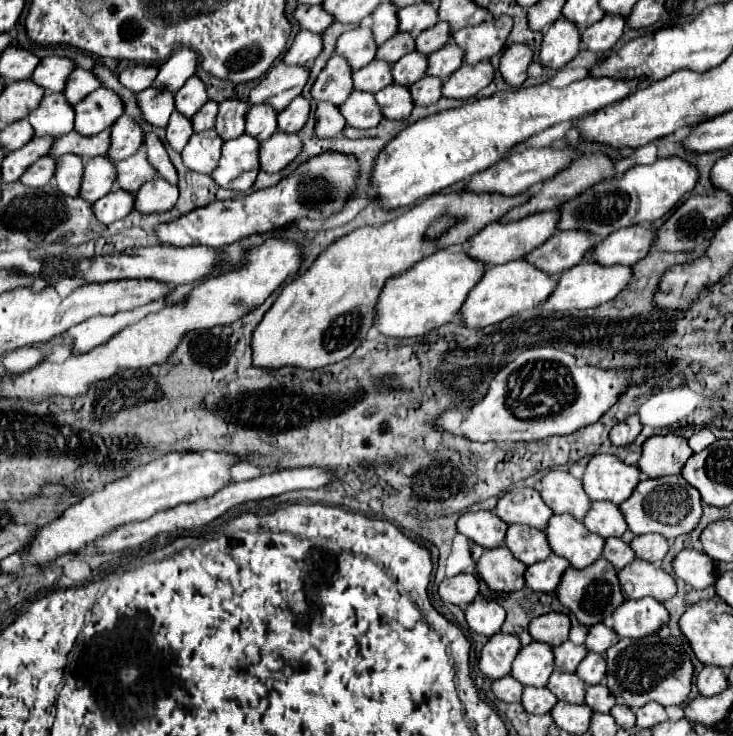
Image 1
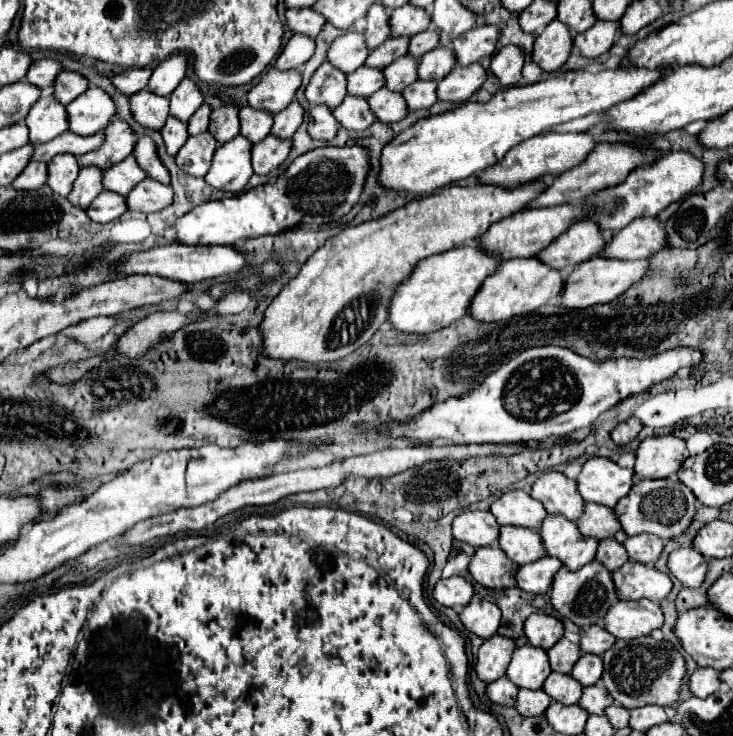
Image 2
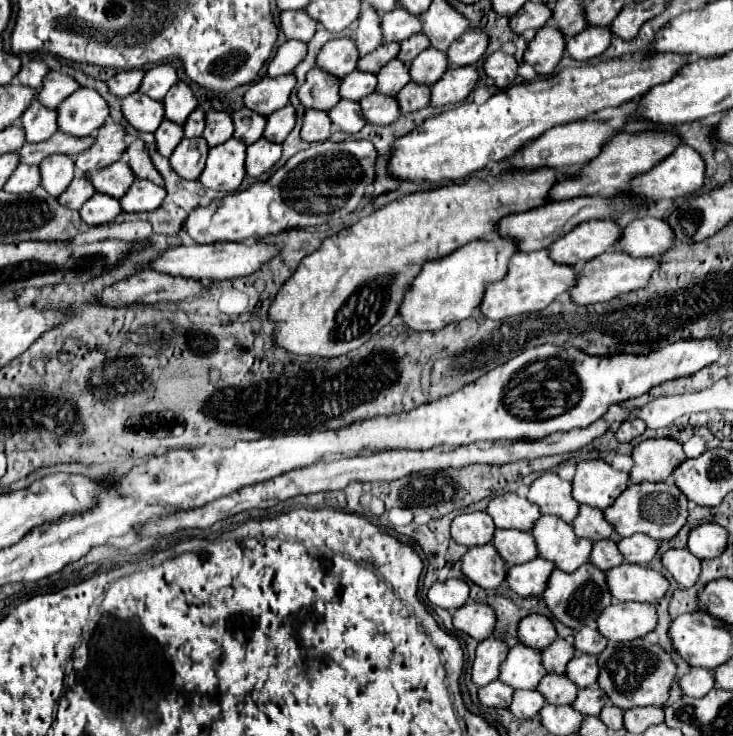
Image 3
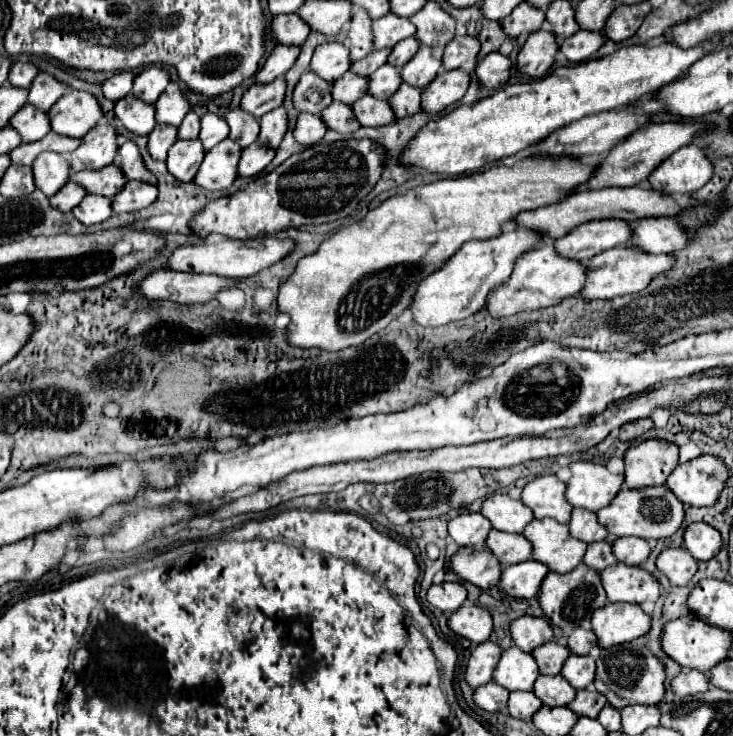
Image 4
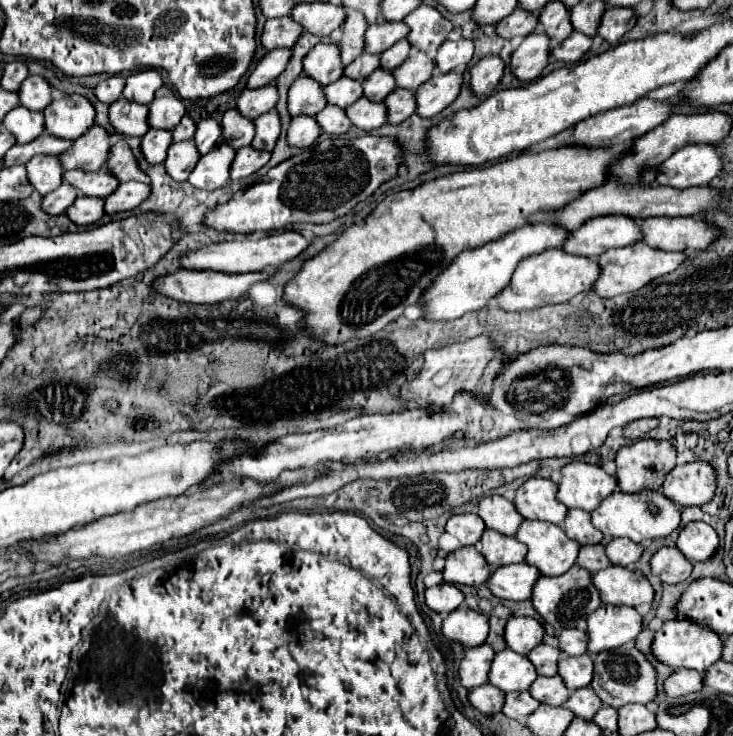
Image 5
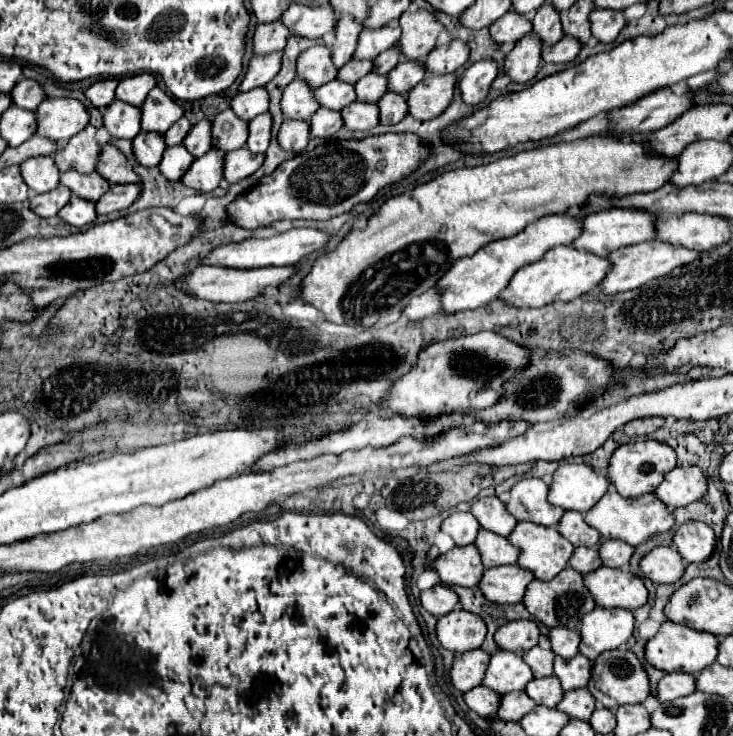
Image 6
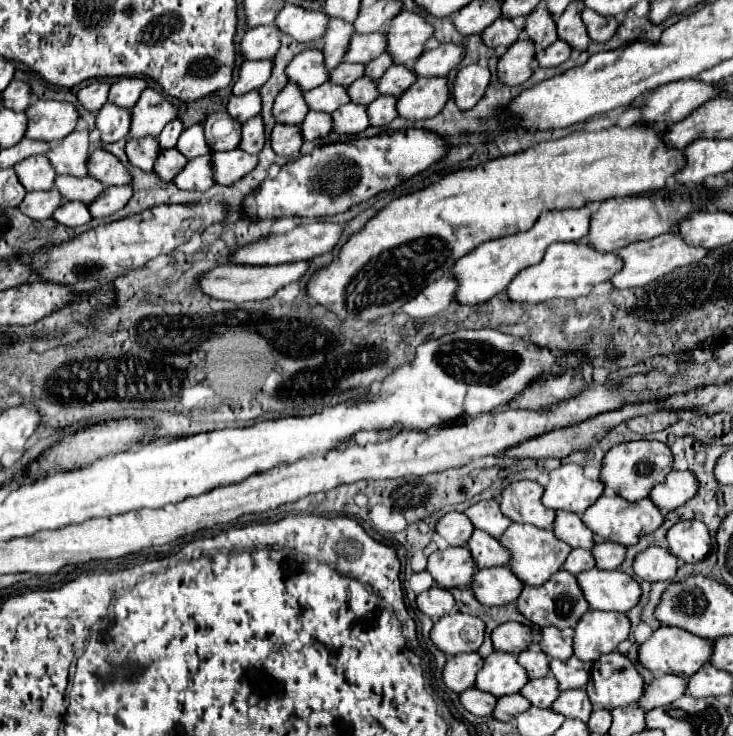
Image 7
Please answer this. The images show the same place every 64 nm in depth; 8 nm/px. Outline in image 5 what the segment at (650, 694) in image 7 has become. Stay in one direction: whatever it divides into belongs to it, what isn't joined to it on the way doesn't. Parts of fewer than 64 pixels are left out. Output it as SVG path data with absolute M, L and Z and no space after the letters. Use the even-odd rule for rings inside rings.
M676 670L664 680L664 694L668 698L678 698L678 696L698 692L702 688L700 676L702 674L698 674L696 670Z

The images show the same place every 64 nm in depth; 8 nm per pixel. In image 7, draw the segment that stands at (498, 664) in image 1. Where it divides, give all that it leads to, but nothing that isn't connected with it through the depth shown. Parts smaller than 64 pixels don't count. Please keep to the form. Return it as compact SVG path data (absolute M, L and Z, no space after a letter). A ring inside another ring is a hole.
M476 652L450 656L442 670L442 682L454 692L464 692L474 686L480 664L482 664L482 658Z

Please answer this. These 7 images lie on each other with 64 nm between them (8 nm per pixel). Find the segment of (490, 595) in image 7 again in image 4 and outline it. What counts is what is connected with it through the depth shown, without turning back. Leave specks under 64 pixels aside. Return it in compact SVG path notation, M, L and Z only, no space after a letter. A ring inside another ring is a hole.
M534 560L512 564L502 568L498 588L516 600L530 600L538 594L540 580L548 574L548 568L544 564L536 564Z

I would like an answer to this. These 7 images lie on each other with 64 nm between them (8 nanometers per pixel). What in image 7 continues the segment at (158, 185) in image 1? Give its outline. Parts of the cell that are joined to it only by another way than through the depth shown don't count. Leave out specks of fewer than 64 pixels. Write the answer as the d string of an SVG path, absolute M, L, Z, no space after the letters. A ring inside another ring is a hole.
M124 186L124 188L104 188L104 192L88 204L88 210L92 214L92 218L104 218L110 216L114 212L118 212L120 208L124 208L124 204L130 200L132 196L132 188Z

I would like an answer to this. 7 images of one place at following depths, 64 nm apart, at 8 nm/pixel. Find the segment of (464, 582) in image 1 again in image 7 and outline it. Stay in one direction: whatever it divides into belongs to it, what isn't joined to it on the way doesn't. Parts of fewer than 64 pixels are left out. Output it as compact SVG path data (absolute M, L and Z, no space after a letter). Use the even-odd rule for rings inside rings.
M432 586L426 592L416 596L416 606L422 614L430 616L432 620L438 620L444 614L450 614L454 610L454 598L448 590L440 586Z

